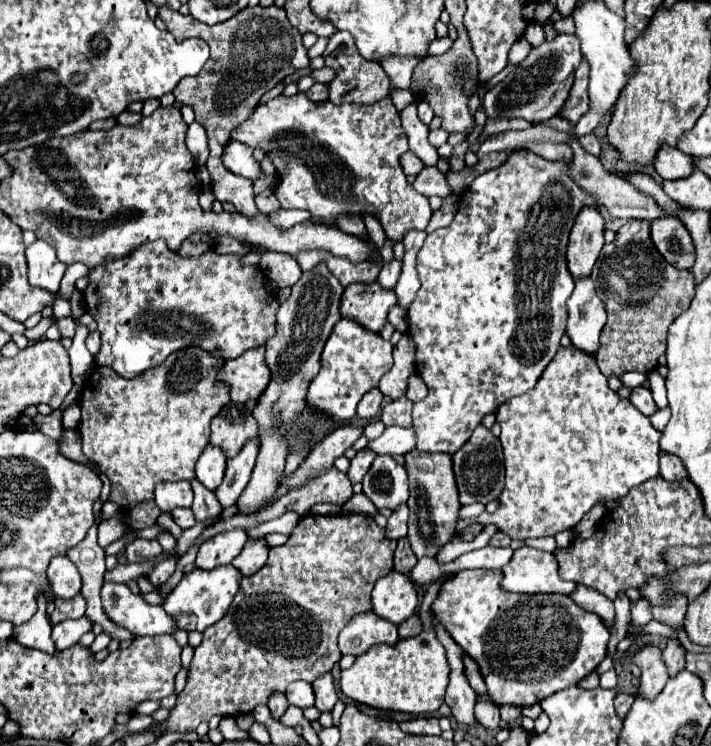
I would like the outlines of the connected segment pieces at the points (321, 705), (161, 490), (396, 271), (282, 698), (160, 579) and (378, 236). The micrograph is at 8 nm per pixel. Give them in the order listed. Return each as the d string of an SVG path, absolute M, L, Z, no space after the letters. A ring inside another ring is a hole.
M332 671L322 673L314 683L314 693L316 693L316 707L320 711L330 711L338 699L336 687L334 687L334 675Z
M188 481L176 483L158 483L154 491L154 503L160 511L172 511L176 507L192 505L192 489Z
M392 259L390 263L386 263L386 265L382 267L380 275L378 275L380 285L386 287L386 289L394 289L394 285L396 285L396 281L398 281L398 277L400 277L400 271L402 271L402 261Z
M274 691L270 697L268 697L268 707L270 707L270 711L272 711L272 715L276 717L276 719L280 719L280 715L288 709L288 699L286 699L286 695L284 693L280 693L280 691Z
M166 559L162 565L154 567L154 571L150 571L150 583L154 587L160 587L174 571L176 571L176 565L178 565L178 559Z
M369 214L363 215L362 218L366 229L369 232L369 236L372 238L374 243L376 243L376 247L380 248L386 240L386 235L381 227L380 222L376 217Z

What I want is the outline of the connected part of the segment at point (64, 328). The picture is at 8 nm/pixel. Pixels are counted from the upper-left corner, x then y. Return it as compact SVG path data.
M62 317L62 319L56 319L56 325L58 325L58 331L62 337L74 337L74 321L72 317Z

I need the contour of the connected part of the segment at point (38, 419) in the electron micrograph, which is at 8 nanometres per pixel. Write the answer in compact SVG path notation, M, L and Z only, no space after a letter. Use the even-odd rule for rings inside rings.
M54 411L50 415L36 415L34 417L34 425L38 427L40 433L52 437L52 439L60 439L60 433L62 433L62 411Z

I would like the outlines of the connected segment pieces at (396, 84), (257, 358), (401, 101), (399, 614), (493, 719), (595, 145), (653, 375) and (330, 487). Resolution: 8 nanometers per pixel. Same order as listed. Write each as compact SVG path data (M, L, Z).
M382 59L380 64L391 81L393 89L410 89L412 73L420 59Z
M254 347L240 357L224 363L218 381L230 385L230 399L246 403L258 399L270 383L270 367L266 363L266 347Z
M394 91L390 97L392 97L392 101L394 101L394 105L396 105L398 111L404 111L404 107L408 107L414 101L414 97L412 97L410 91Z
M390 571L388 575L380 577L372 591L372 605L376 615L394 625L406 621L418 605L412 579L398 571Z
M482 699L476 703L474 707L474 715L478 719L478 723L482 723L488 729L498 729L500 723L500 707L496 703L492 703L490 699Z
M588 133L588 135L584 135L584 137L578 137L578 143L584 147L586 153L590 153L590 155L594 155L594 157L600 157L602 149L600 149L600 143L598 143L596 135Z
M652 369L648 373L648 383L650 383L650 391L654 395L656 405L658 407L666 407L668 405L668 399L666 399L666 379L656 369Z
M332 467L332 469L328 469L326 473L322 473L318 479L314 479L312 483L306 483L300 491L290 491L290 493L286 493L284 497L280 497L274 505L266 507L264 511L258 511L258 513L254 513L254 515L234 515L234 517L230 517L230 519L226 519L226 521L218 523L214 529L208 529L206 533L202 533L202 537L198 537L196 545L194 545L192 549L188 549L188 553L180 559L178 569L182 571L186 565L192 565L192 563L194 563L194 557L196 557L196 551L198 551L198 547L200 547L200 543L202 543L206 537L216 535L218 531L232 529L232 527L238 527L238 525L240 525L240 527L244 527L244 529L254 529L254 527L258 527L260 523L266 523L266 521L270 521L270 519L274 519L274 517L284 515L286 511L296 511L296 513L300 513L300 515L306 515L306 513L310 511L310 507L312 507L312 505L316 505L316 503L334 503L334 505L344 505L344 503L352 497L352 493L354 493L354 491L352 491L352 483L350 483L348 475L346 475L346 473L342 473L342 471L338 471L336 467Z

